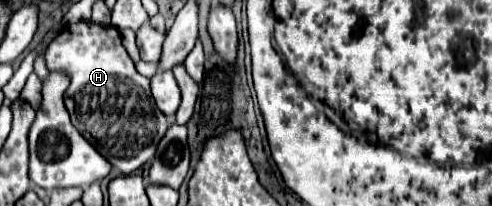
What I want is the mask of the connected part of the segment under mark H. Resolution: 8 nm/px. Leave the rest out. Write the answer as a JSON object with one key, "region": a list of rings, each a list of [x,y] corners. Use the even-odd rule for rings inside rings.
{"region":[[[95,22],[67,24],[49,44],[45,60],[49,70],[65,70],[71,74],[71,84],[65,92],[71,122],[113,168],[121,174],[131,174],[153,160],[157,144],[171,124],[151,96],[149,78],[135,70],[117,28]],[[121,118],[127,118],[127,122],[153,118],[153,128],[119,128]]]}

